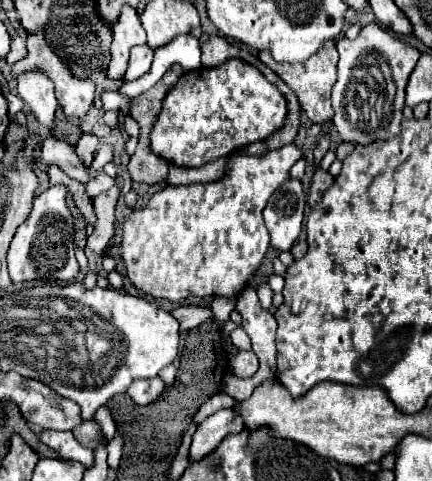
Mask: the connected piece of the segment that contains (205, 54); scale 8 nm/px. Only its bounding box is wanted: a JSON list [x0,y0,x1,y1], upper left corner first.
[202,35,288,91]

